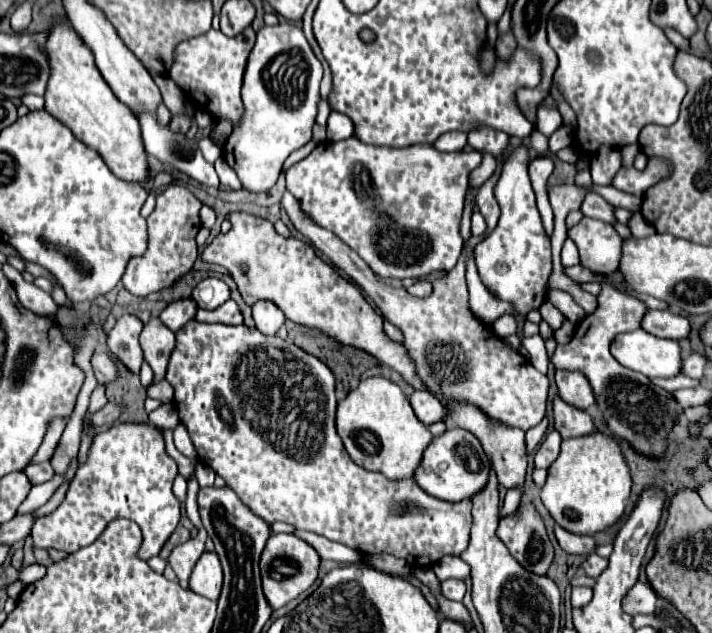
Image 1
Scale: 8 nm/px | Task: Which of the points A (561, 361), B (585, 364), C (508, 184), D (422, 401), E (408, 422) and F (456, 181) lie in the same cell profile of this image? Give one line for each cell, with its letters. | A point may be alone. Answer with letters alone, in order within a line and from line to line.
A B
C
D
E
F

